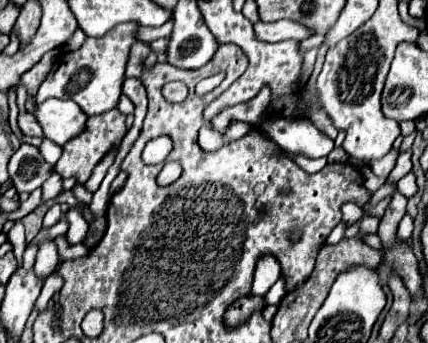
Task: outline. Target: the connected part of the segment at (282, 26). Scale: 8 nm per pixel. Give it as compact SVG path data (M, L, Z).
M277 20L277 22L257 22L255 32L261 40L267 42L281 42L281 40L305 40L313 32L307 32L301 24L295 24L291 20Z

